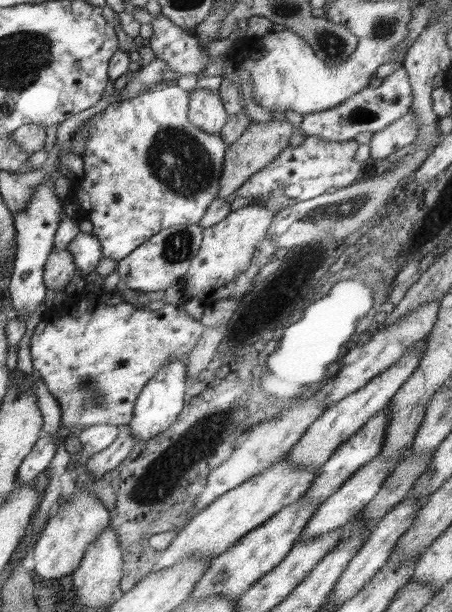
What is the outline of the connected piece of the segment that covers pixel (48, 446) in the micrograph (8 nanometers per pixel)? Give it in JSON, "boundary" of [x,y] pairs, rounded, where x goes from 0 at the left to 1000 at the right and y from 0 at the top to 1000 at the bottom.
{"boundary":[[[95,708],[46,755],[38,770],[35,792],[66,789],[95,776],[122,743],[122,732],[122,721],[115,722],[115,716]]]}

